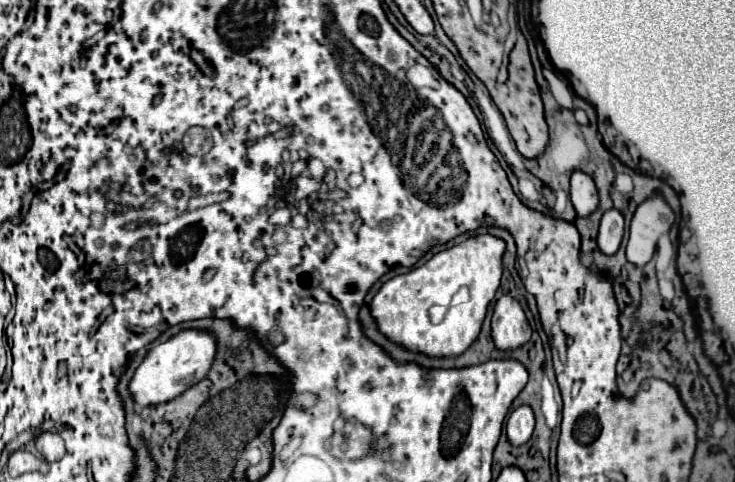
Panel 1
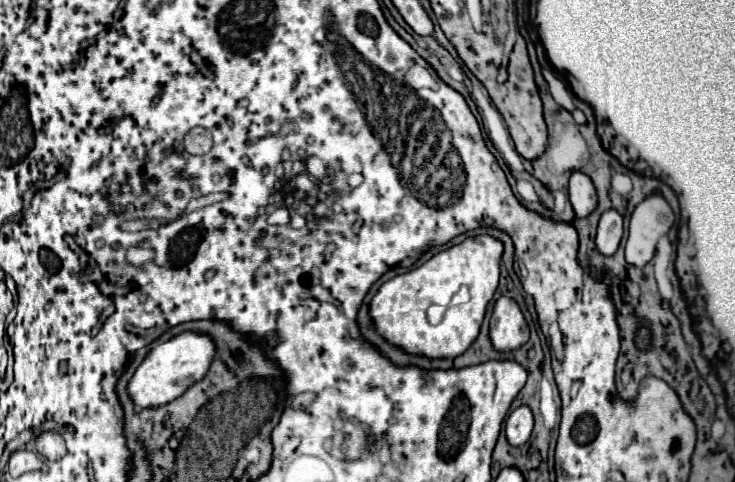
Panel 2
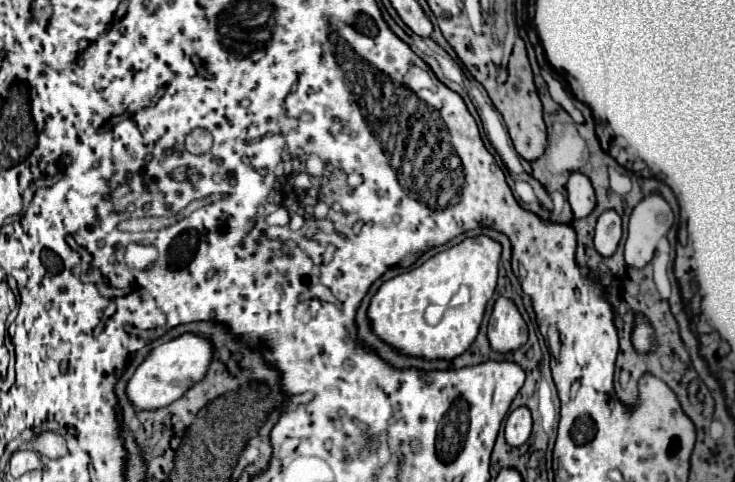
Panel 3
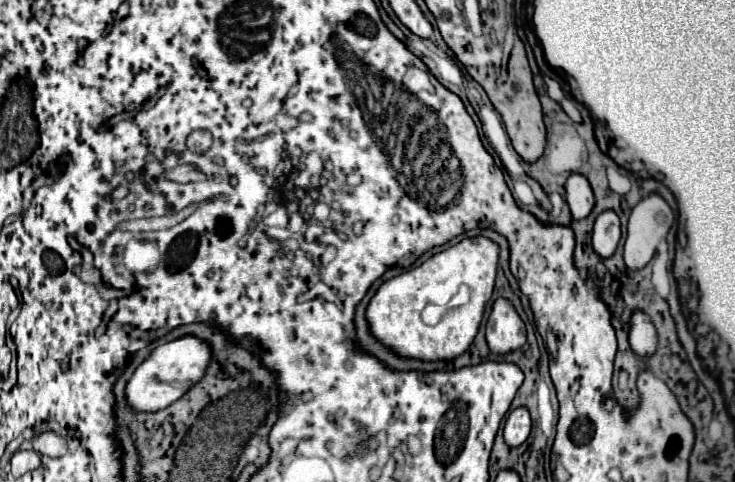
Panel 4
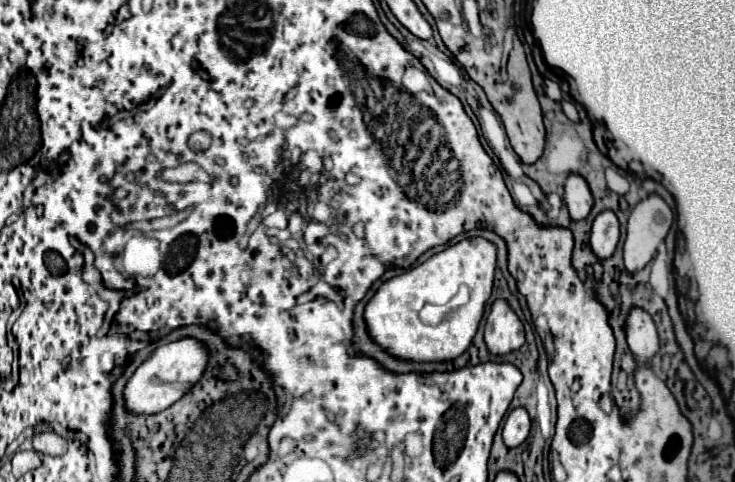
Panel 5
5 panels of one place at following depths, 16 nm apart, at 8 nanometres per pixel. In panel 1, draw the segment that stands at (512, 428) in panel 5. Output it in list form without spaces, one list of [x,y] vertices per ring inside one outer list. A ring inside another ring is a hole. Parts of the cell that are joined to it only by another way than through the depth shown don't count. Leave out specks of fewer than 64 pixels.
[[[520,406],[516,408],[506,424],[506,432],[508,432],[508,440],[514,446],[522,446],[524,442],[530,440],[532,432],[536,426],[536,418],[534,418],[534,410],[530,406]]]

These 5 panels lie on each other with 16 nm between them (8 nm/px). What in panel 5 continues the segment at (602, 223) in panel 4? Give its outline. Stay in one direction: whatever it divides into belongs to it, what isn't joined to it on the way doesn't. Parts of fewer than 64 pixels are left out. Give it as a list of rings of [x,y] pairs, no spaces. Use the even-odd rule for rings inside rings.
[[[606,210],[602,214],[596,216],[594,226],[592,226],[592,234],[590,234],[590,246],[594,250],[594,254],[604,260],[610,258],[614,254],[614,248],[620,240],[620,222],[618,216],[612,210]],[[598,240],[604,248],[598,248]]]

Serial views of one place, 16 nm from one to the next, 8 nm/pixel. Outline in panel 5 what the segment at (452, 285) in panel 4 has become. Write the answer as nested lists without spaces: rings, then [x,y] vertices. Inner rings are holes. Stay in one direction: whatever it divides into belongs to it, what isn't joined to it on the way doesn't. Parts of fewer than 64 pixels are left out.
[[[466,238],[432,258],[424,264],[386,280],[378,292],[370,298],[364,318],[368,324],[370,336],[384,346],[392,356],[404,360],[418,360],[418,362],[450,362],[458,358],[476,336],[480,326],[484,306],[492,296],[494,286],[494,272],[496,272],[496,254],[498,248],[486,238]],[[460,284],[470,288],[470,302],[452,316],[444,318],[438,326],[428,326],[420,322],[420,310],[424,304],[448,304],[448,300],[458,292]]]

